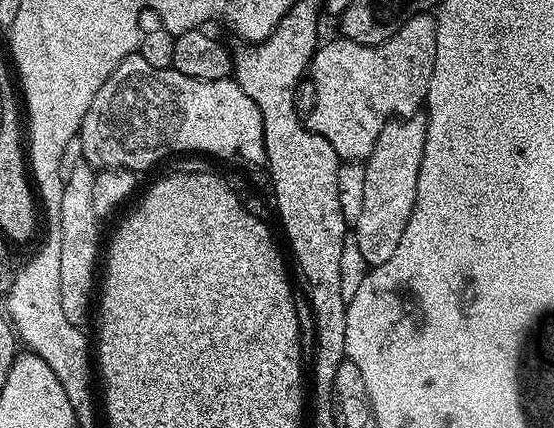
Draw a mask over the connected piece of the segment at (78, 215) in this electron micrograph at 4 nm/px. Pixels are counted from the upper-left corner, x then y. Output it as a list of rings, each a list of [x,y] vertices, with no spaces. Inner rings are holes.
[[[77,161],[70,171],[68,168],[64,176],[63,201],[59,208],[59,239],[57,240],[59,301],[63,301],[63,313],[67,313],[67,321],[76,324],[82,322],[81,318],[88,313],[89,306],[94,306],[95,280],[99,275],[99,256],[103,251],[103,239],[101,243],[103,223],[95,213],[95,204],[91,202],[94,174],[94,168],[84,161]]]

